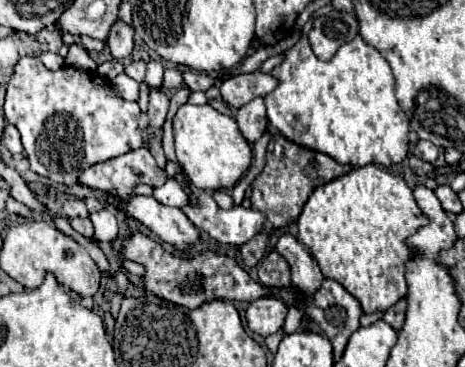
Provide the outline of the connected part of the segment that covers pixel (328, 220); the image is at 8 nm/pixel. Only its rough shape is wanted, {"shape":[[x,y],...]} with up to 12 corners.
{"shape":[[366,165],[318,187],[298,239],[372,315],[408,295],[428,217]]}

